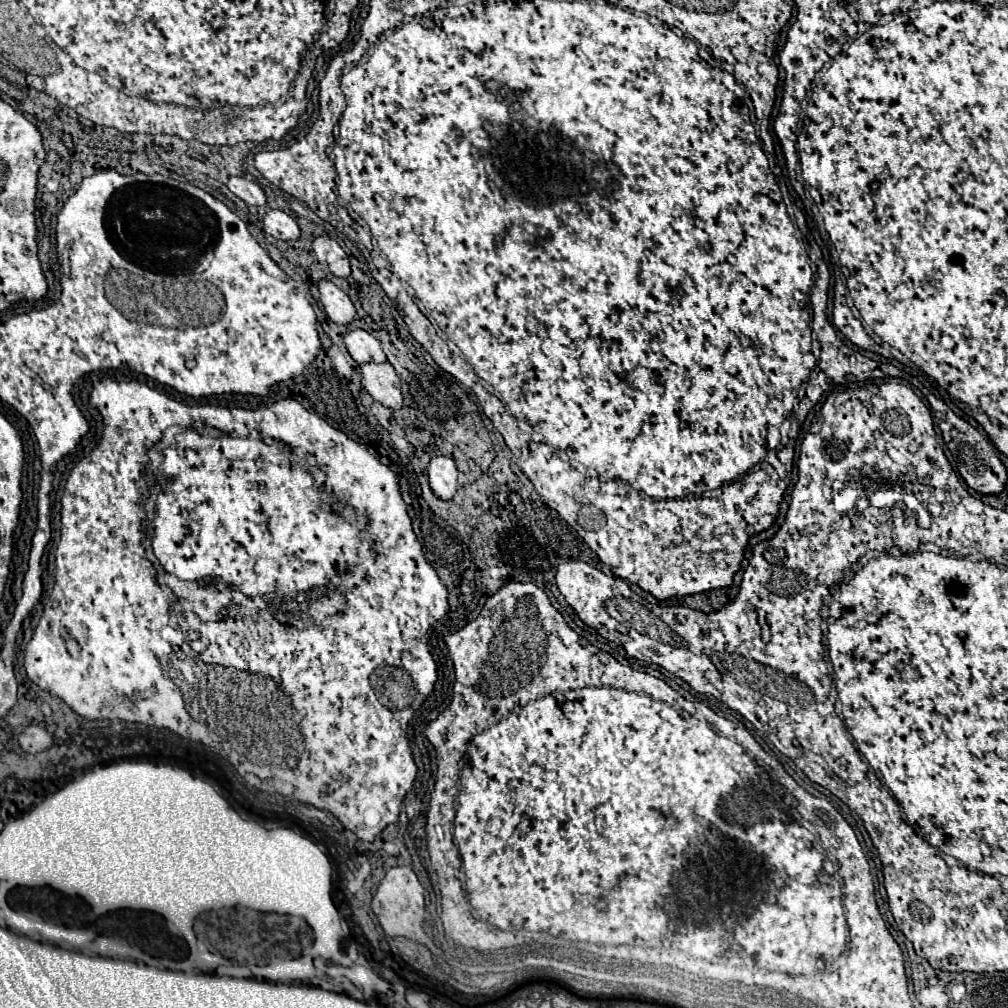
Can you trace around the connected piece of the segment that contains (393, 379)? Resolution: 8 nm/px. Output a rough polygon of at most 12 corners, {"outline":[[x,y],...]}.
{"outline":[[389,362],[361,366],[375,402],[403,406],[401,380]]}

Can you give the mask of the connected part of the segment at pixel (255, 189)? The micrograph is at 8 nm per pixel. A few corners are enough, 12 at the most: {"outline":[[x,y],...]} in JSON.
{"outline":[[233,176],[227,188],[251,206],[265,206],[257,182]]}

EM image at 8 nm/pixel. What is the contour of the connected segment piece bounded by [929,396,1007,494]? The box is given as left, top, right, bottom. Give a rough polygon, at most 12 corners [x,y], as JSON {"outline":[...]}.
{"outline":[[929,396],[957,470],[979,494],[999,494],[1007,470],[995,446]]}

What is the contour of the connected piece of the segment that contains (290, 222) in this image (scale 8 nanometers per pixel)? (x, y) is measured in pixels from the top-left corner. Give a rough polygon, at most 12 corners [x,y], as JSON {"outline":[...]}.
{"outline":[[267,210],[263,230],[277,240],[297,240],[297,222],[283,210]]}

